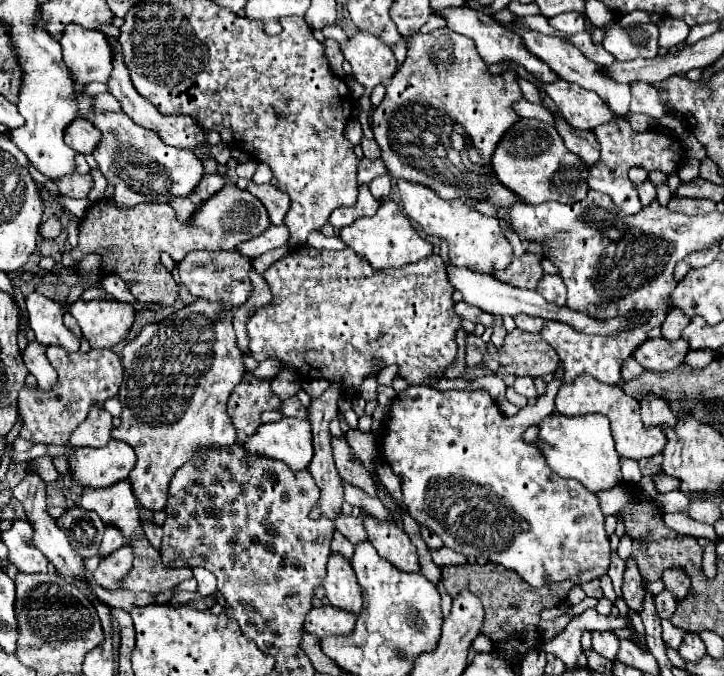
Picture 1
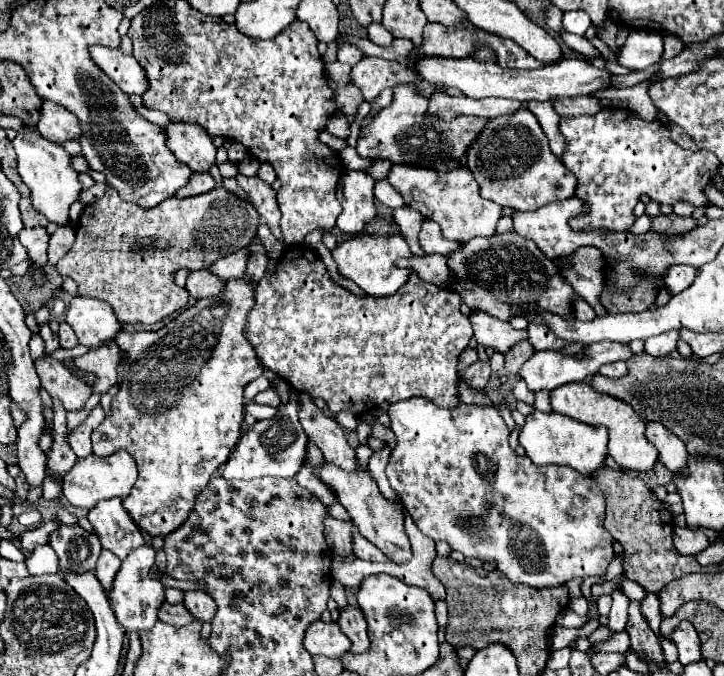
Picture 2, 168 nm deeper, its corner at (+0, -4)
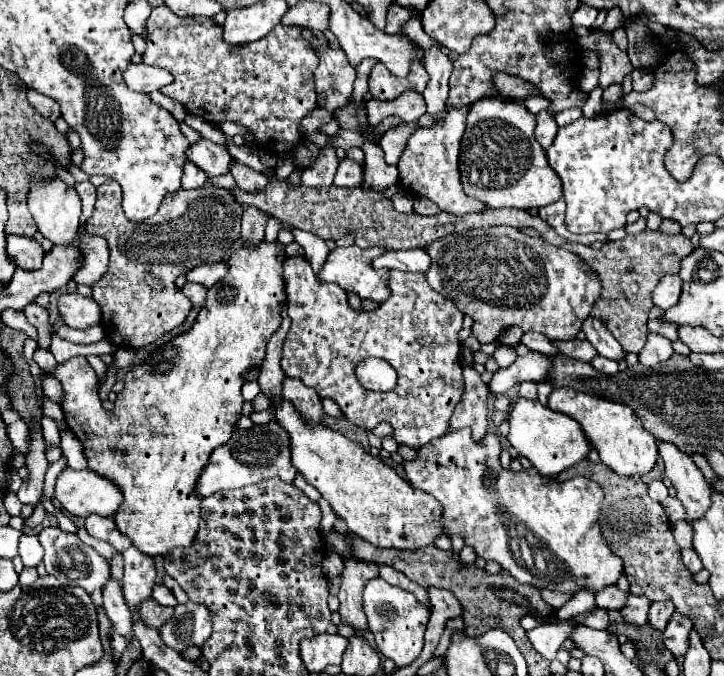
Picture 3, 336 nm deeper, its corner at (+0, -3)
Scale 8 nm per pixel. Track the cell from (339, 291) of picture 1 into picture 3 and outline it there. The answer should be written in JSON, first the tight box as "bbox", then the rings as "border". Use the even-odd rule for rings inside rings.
{"bbox":[281,256,463,448],"border":[[[295,256],[285,258],[283,262],[283,278],[285,278],[285,292],[289,302],[289,316],[291,316],[291,330],[287,332],[287,338],[283,342],[283,354],[281,354],[281,368],[285,376],[295,376],[297,380],[303,380],[309,388],[315,388],[319,398],[331,398],[341,408],[343,416],[365,428],[371,430],[379,422],[389,422],[393,426],[393,438],[397,444],[407,444],[411,448],[419,448],[427,444],[429,440],[443,436],[449,428],[449,420],[453,414],[453,408],[463,396],[463,366],[459,360],[461,342],[459,342],[459,330],[463,328],[463,312],[455,308],[455,302],[435,292],[423,274],[409,274],[393,270],[389,278],[391,296],[379,304],[373,312],[357,312],[349,306],[347,294],[339,284],[327,284],[321,282],[313,270],[307,258]],[[375,356],[387,360],[397,370],[397,386],[389,392],[369,392],[367,388],[359,386],[359,380],[355,376],[355,368],[361,360]]]}

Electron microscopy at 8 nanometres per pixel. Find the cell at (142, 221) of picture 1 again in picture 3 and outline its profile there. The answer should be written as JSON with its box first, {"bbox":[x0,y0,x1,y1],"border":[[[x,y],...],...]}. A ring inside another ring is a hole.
{"bbox":[85,180,243,348],"border":[[[109,180],[97,188],[95,212],[87,220],[85,230],[91,236],[101,236],[107,240],[111,258],[109,258],[109,270],[103,274],[103,278],[97,284],[91,286],[91,290],[93,290],[93,300],[103,310],[103,330],[107,334],[109,328],[109,336],[115,346],[121,348],[125,348],[125,344],[133,348],[147,346],[165,332],[177,328],[187,318],[191,310],[191,302],[183,298],[181,288],[175,286],[175,278],[183,276],[195,266],[213,264],[229,256],[233,244],[237,244],[239,240],[241,214],[243,214],[243,206],[235,200],[231,190],[215,188],[207,184],[205,188],[197,188],[197,190],[183,190],[183,188],[177,190],[163,200],[155,216],[151,216],[145,222],[131,222],[127,220],[121,208],[121,186],[115,180]]]}

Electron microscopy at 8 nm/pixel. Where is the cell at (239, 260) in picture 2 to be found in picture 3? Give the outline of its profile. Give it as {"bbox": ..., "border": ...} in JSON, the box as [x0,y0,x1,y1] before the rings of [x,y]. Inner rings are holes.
{"bbox":[185,262,227,288],"border":[[[215,262],[215,264],[203,264],[203,266],[193,268],[191,272],[185,274],[185,278],[189,282],[199,282],[199,284],[205,284],[207,288],[211,288],[225,274],[227,274],[227,262]]]}

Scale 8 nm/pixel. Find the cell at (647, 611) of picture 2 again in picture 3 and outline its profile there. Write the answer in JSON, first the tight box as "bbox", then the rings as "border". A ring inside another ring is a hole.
{"bbox":[621,596,651,624],"border":[[[629,596],[627,606],[621,610],[623,618],[631,624],[647,624],[647,612],[649,612],[651,600],[647,600],[645,596]]]}

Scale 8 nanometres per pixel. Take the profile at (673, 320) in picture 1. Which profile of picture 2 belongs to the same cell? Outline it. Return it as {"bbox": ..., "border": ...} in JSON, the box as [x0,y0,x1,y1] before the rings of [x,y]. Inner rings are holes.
{"bbox":[645,331,679,357],"border":[[[667,331],[663,335],[655,335],[645,341],[645,353],[651,357],[665,357],[675,351],[679,339],[679,331]]]}

